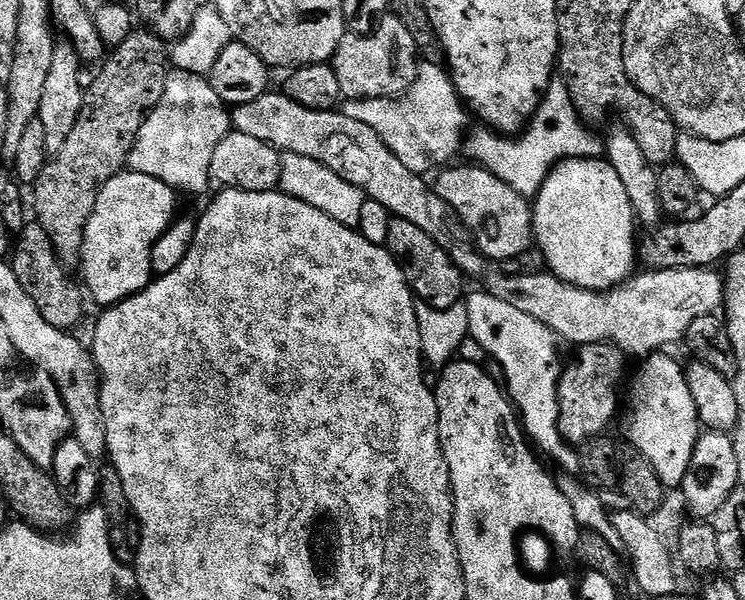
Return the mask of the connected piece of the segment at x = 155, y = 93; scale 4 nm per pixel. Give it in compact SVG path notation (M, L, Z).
M134 30L121 45L111 49L103 64L96 81L87 85L84 105L74 130L70 130L70 138L66 138L66 146L49 159L34 185L35 219L50 234L50 242L54 242L54 250L66 266L79 265L86 222L94 214L94 202L98 202L102 186L125 171L145 116L162 98L170 75L170 52L165 41L152 32Z

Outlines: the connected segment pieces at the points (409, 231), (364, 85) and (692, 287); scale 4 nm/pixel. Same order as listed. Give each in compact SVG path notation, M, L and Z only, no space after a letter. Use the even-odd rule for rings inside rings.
M393 218L390 222L390 234L386 247L388 253L398 262L416 300L434 306L434 310L446 310L465 299L466 277L464 273L458 270L458 266L454 266L448 251L434 238L430 238L426 230L414 226L414 222Z
M391 14L380 17L375 28L366 36L345 35L331 61L338 74L341 97L350 100L386 100L403 96L418 75L418 53L410 30Z
M671 268L670 270L644 270L633 275L627 282L610 288L607 292L591 292L578 286L570 286L562 282L557 276L543 274L544 276L505 276L503 271L496 273L488 280L486 291L494 298L505 300L516 306L531 318L536 318L553 331L563 343L576 344L615 344L629 357L643 358L659 352L664 344L676 344L687 337L690 322L699 316L713 315L724 302L724 281L721 273L712 268Z

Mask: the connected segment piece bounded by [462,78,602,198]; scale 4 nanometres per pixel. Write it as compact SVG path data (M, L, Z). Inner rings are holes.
M553 79L540 98L538 110L532 115L526 127L519 134L509 138L487 126L473 127L465 135L462 149L463 159L473 165L485 168L494 178L506 182L510 190L525 198L535 198L542 182L550 170L563 160L574 158L597 159L602 152L602 140L591 132L589 125L580 119L563 79Z

